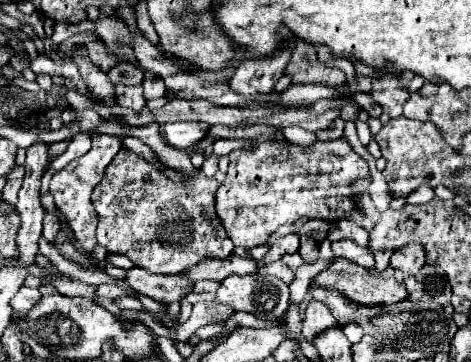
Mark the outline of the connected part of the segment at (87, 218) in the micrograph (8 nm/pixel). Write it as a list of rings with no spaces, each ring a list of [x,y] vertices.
[[[93,136],[93,146],[91,150],[73,160],[67,168],[59,170],[57,174],[53,174],[51,178],[51,184],[49,184],[49,190],[55,198],[55,204],[57,204],[57,210],[65,216],[67,220],[67,226],[71,228],[73,236],[75,236],[75,242],[77,246],[83,250],[83,252],[93,252],[93,248],[97,246],[97,238],[95,238],[95,228],[97,228],[97,212],[93,208],[93,202],[91,202],[91,192],[93,188],[101,182],[103,174],[105,174],[105,168],[109,166],[109,162],[113,160],[113,156],[121,150],[121,140],[115,138],[115,136]]]

